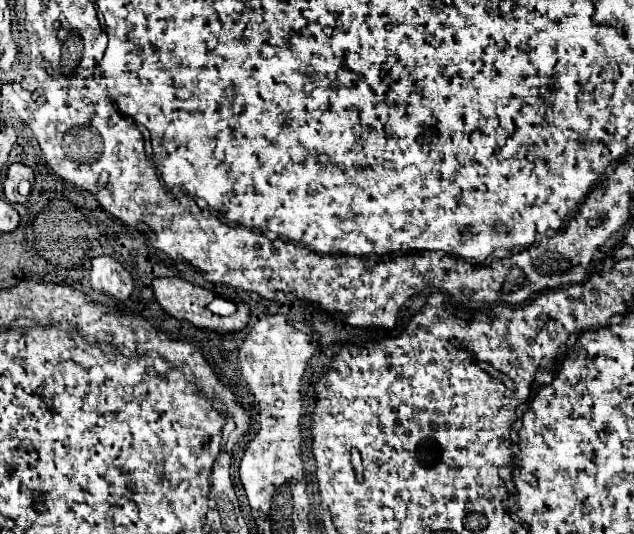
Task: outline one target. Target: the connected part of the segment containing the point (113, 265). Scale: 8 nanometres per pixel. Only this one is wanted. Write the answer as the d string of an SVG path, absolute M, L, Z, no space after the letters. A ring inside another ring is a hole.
M98 256L92 260L90 284L96 292L104 292L116 300L124 300L134 290L130 272L112 256Z

